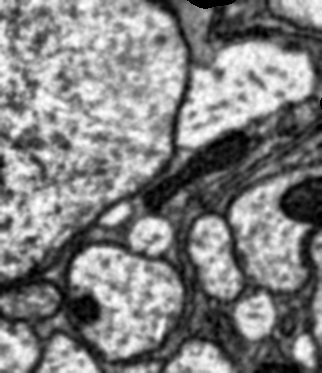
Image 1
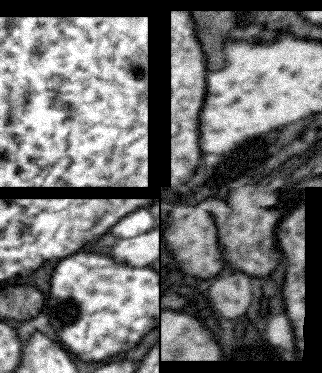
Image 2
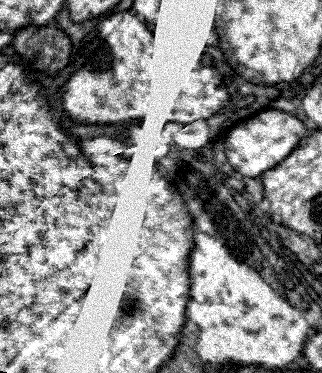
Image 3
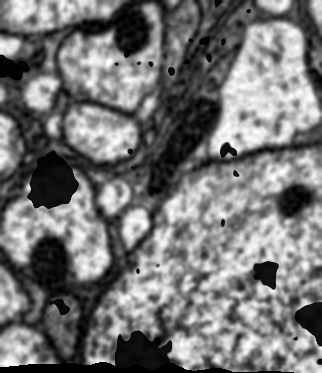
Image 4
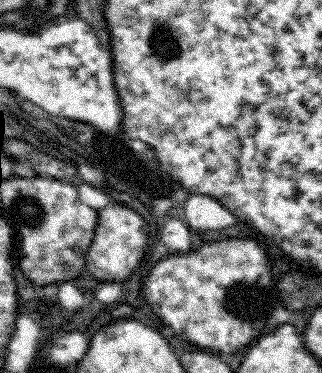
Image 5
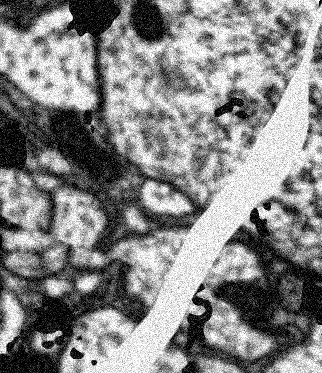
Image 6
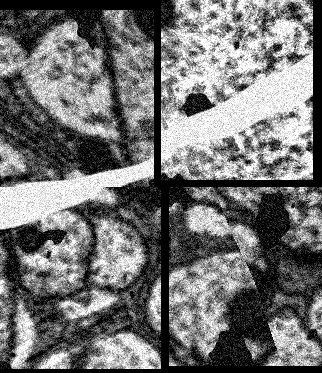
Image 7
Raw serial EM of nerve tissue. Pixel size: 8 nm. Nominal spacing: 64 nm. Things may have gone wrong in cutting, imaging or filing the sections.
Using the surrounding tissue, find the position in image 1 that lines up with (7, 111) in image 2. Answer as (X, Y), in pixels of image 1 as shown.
(10, 84)

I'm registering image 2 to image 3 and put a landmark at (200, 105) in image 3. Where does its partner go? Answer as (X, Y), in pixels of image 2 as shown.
(151, 289)

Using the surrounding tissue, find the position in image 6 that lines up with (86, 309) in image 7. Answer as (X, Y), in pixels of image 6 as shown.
(69, 285)

